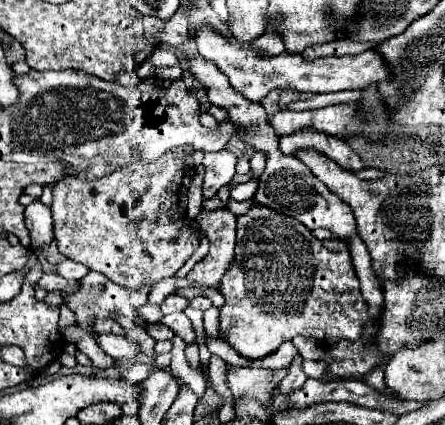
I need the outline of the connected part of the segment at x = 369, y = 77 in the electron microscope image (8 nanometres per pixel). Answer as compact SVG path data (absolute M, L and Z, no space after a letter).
M202 22L196 32L196 48L198 52L214 62L230 80L232 88L242 92L249 100L262 100L268 92L275 88L292 89L298 92L338 92L338 90L358 90L368 84L376 84L390 78L390 70L382 56L374 50L366 50L358 56L330 56L330 58L316 58L312 62L306 62L300 54L280 54L280 56L262 56L262 52L254 48L240 48L232 46L218 28L214 28L208 22Z

